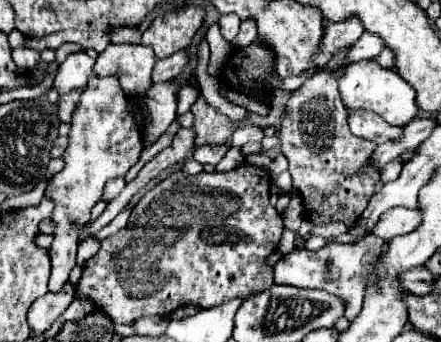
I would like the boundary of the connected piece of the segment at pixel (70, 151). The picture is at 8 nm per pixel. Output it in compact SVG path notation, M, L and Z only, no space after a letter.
M93 76L81 96L81 102L75 110L77 114L73 114L71 120L71 132L69 132L69 146L63 154L65 160L65 168L55 174L47 186L47 196L51 196L55 200L55 210L53 210L53 222L57 224L55 228L55 240L49 248L49 256L51 256L51 278L49 278L49 292L57 292L65 286L65 282L69 280L69 274L75 266L75 256L77 256L77 242L79 242L79 230L85 222L89 222L89 212L95 206L97 200L101 200L105 182L109 178L117 178L117 176L125 176L127 170L139 160L139 154L143 150L141 144L141 130L135 126L133 116L127 112L127 98L117 82L117 78L99 78Z

